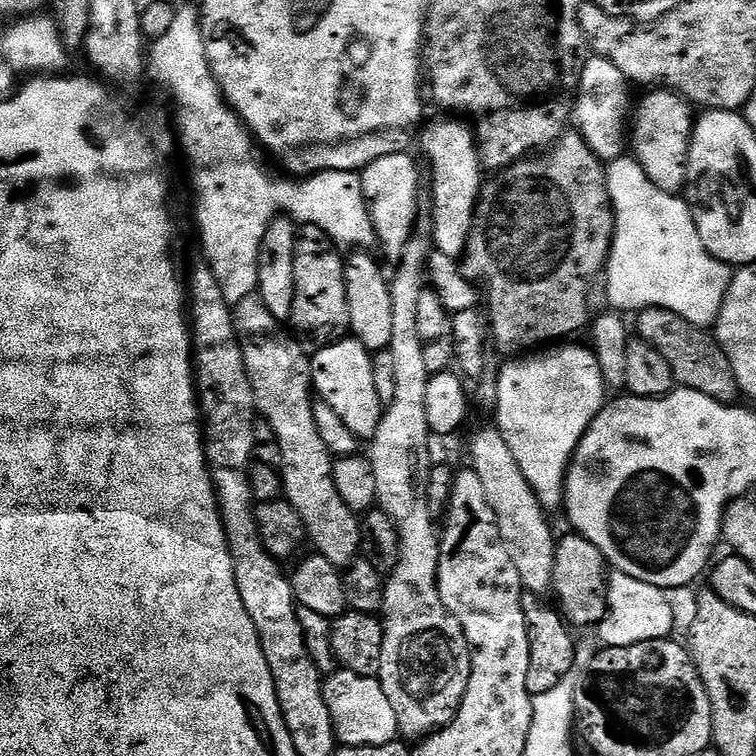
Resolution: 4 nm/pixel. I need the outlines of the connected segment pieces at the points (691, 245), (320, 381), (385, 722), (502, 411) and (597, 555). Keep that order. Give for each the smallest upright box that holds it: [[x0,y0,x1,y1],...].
[[602,154,734,329],[311,338,382,441],[324,670,400,747],[494,344,608,512],[552,534,610,629]]

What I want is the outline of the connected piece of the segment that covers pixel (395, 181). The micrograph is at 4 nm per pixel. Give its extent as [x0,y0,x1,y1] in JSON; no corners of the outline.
[359,151,420,262]

